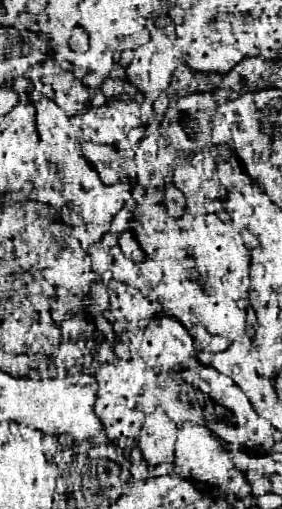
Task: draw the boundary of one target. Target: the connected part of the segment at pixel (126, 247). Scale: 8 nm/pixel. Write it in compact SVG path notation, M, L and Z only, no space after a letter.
M124 231L122 235L118 235L114 249L122 251L122 253L124 253L124 255L128 255L128 257L140 257L140 255L142 255L142 251L140 251L138 243L130 237L130 233L128 233L128 231Z

